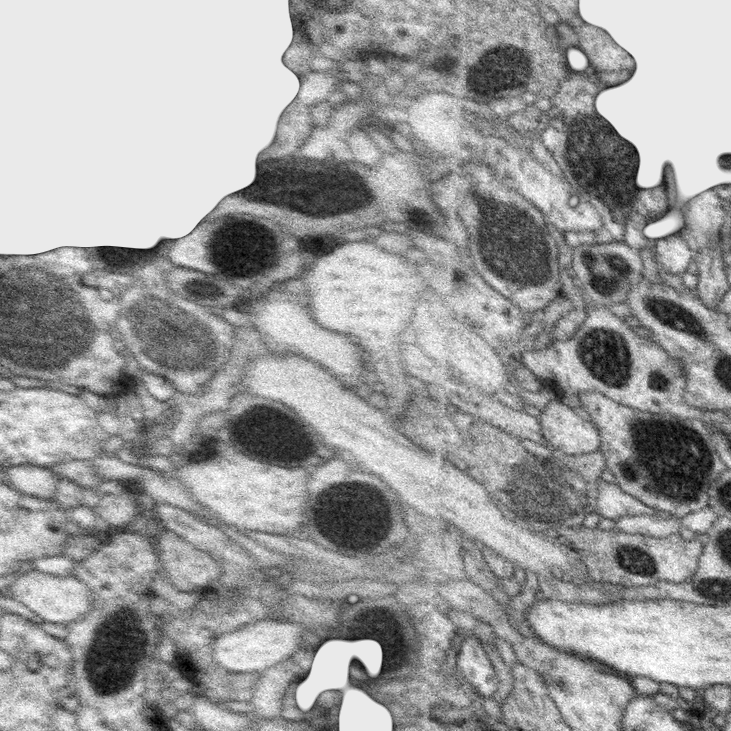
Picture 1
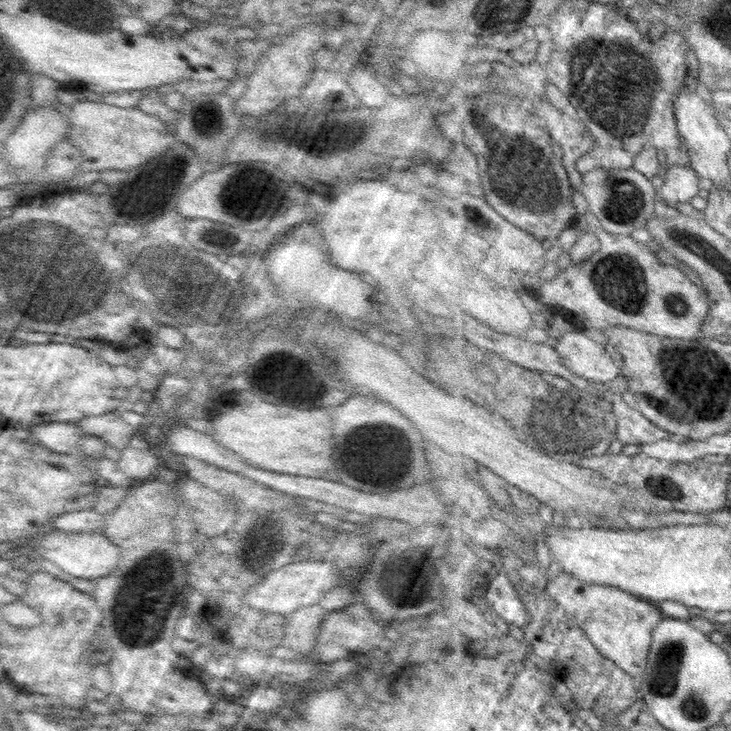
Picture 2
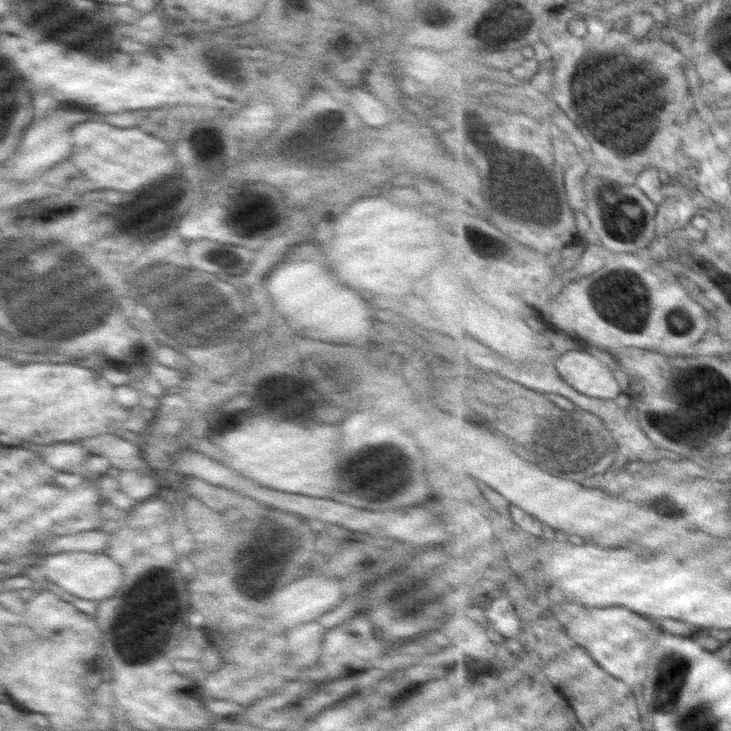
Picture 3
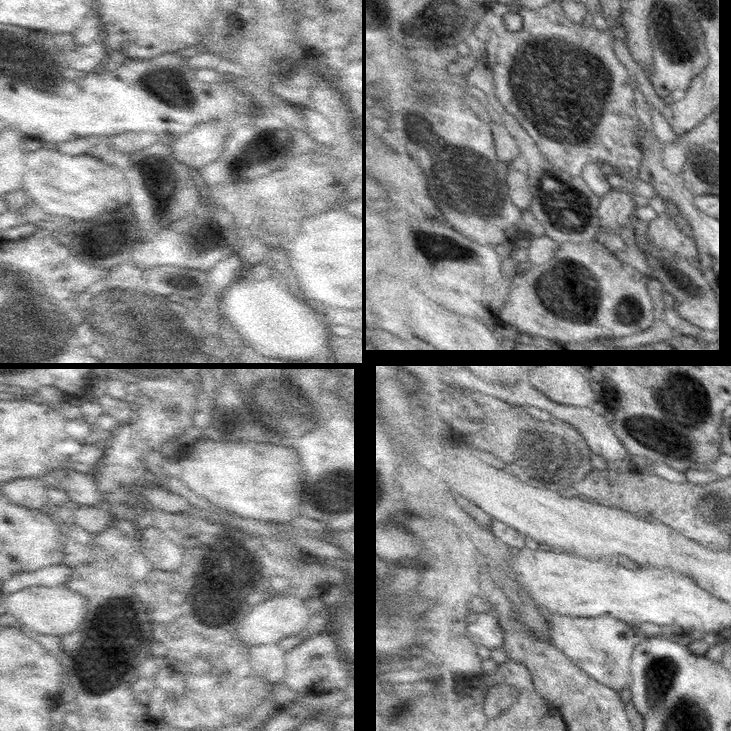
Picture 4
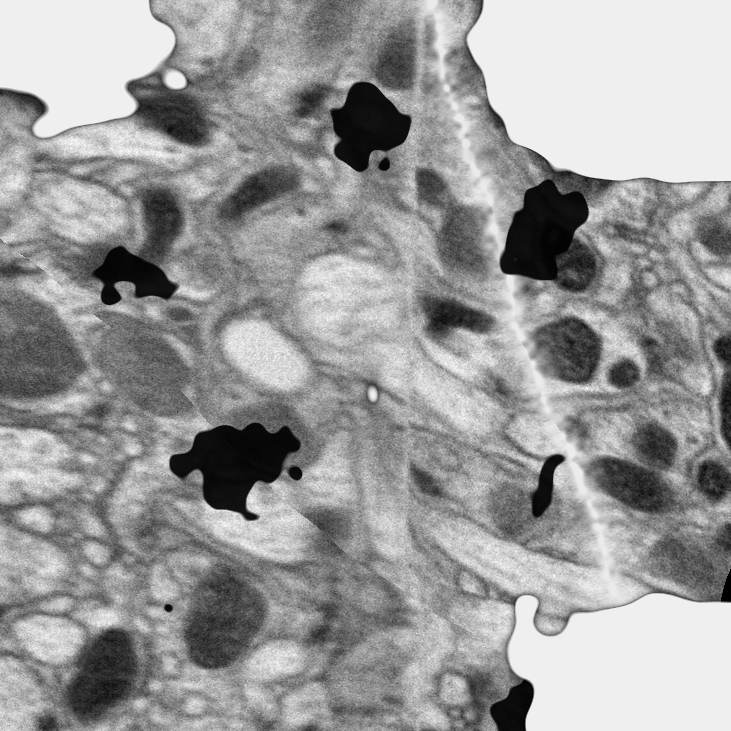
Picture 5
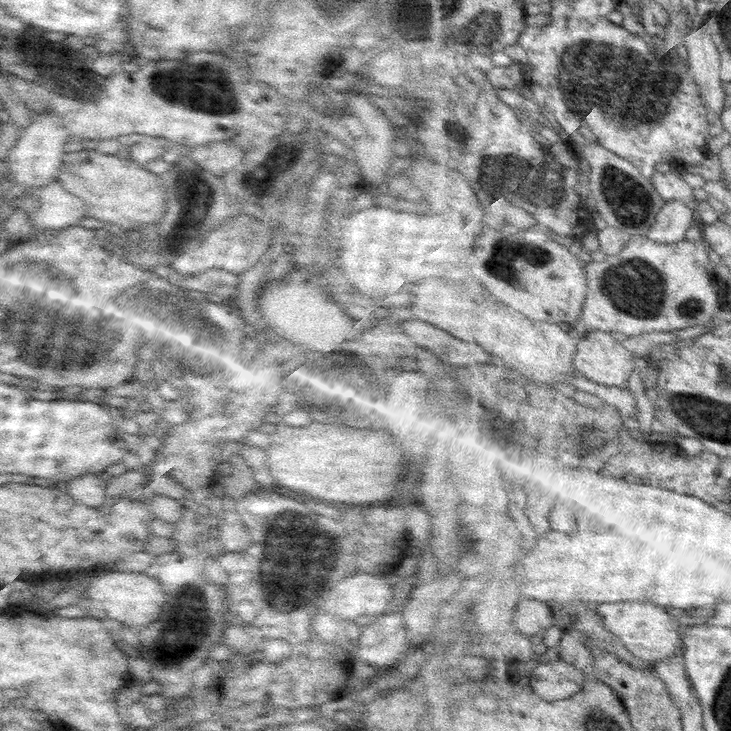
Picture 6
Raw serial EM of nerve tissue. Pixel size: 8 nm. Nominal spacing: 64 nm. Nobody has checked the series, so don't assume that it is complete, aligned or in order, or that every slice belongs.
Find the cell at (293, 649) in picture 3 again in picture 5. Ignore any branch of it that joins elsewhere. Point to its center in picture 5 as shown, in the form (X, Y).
(258, 697)

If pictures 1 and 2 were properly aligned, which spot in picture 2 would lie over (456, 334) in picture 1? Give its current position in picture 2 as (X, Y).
(469, 269)

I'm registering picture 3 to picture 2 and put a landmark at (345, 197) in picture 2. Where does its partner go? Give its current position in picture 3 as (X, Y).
(346, 216)

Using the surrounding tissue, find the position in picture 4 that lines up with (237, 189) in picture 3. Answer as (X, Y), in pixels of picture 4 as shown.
(189, 212)

